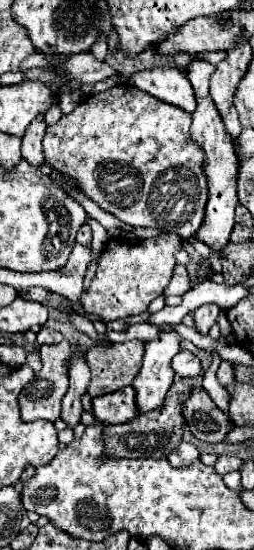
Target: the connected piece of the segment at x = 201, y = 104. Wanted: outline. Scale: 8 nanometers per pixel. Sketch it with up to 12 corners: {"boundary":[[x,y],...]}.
{"boundary":[[192,59],[192,139],[204,149],[206,219],[220,251],[234,227],[238,157],[208,93],[216,67]]}

